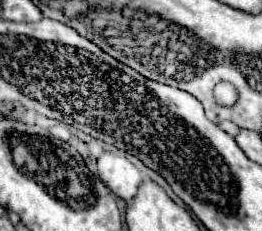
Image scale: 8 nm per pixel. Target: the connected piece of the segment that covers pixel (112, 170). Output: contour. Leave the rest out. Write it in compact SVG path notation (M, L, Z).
M105 151L97 159L97 175L117 197L125 201L131 201L135 197L135 191L143 181L141 171L131 161L111 151Z

